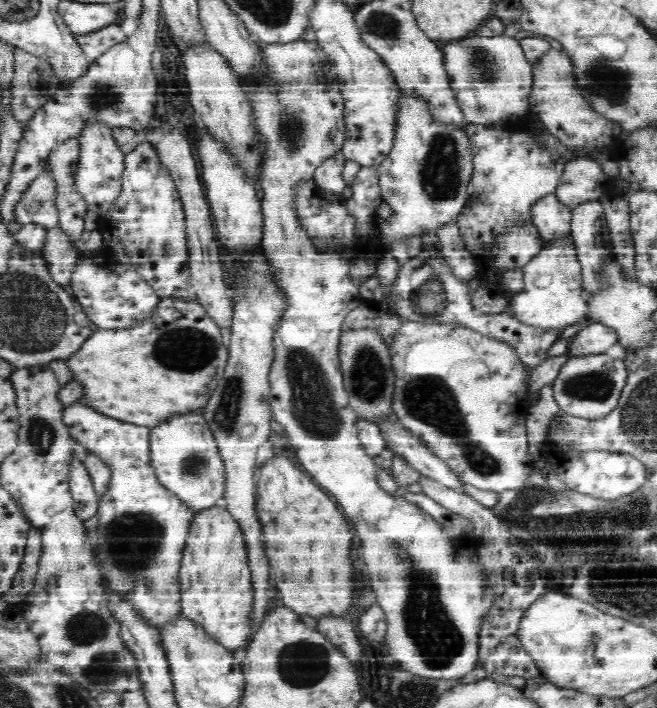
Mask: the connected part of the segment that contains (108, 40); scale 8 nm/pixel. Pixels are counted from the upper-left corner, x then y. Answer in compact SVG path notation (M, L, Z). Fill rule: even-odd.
M116 24L84 35L84 37L78 37L77 40L86 59L92 62L101 58L116 44L126 42L128 36L122 31L120 24Z

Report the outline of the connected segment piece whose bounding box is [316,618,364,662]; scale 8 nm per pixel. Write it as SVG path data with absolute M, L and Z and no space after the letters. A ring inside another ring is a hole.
M322 618L318 620L317 628L331 642L341 654L350 662L362 660L362 644L358 642L358 632L354 630L352 622L340 618Z

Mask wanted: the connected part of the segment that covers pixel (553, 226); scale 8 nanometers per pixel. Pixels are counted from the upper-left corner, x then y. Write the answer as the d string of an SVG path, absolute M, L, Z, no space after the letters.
M550 192L532 202L527 218L538 229L540 237L549 240L570 233L571 211Z

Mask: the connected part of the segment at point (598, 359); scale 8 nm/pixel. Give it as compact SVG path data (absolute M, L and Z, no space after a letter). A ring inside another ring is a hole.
M614 344L604 354L571 357L552 384L553 395L561 410L589 421L600 420L610 414L619 406L621 394L627 385L629 372L625 356L624 349Z

